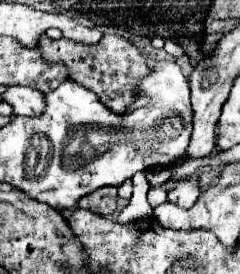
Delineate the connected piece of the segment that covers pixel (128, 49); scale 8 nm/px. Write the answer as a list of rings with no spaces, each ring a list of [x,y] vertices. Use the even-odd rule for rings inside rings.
[[[106,34],[94,46],[76,44],[66,38],[50,40],[50,38],[42,36],[38,42],[38,48],[42,50],[42,56],[48,58],[50,62],[66,62],[66,66],[70,66],[70,78],[74,82],[78,82],[80,86],[92,90],[98,96],[98,100],[114,114],[124,114],[128,104],[134,100],[132,90],[134,90],[138,78],[142,78],[150,72],[142,52],[122,36]]]

